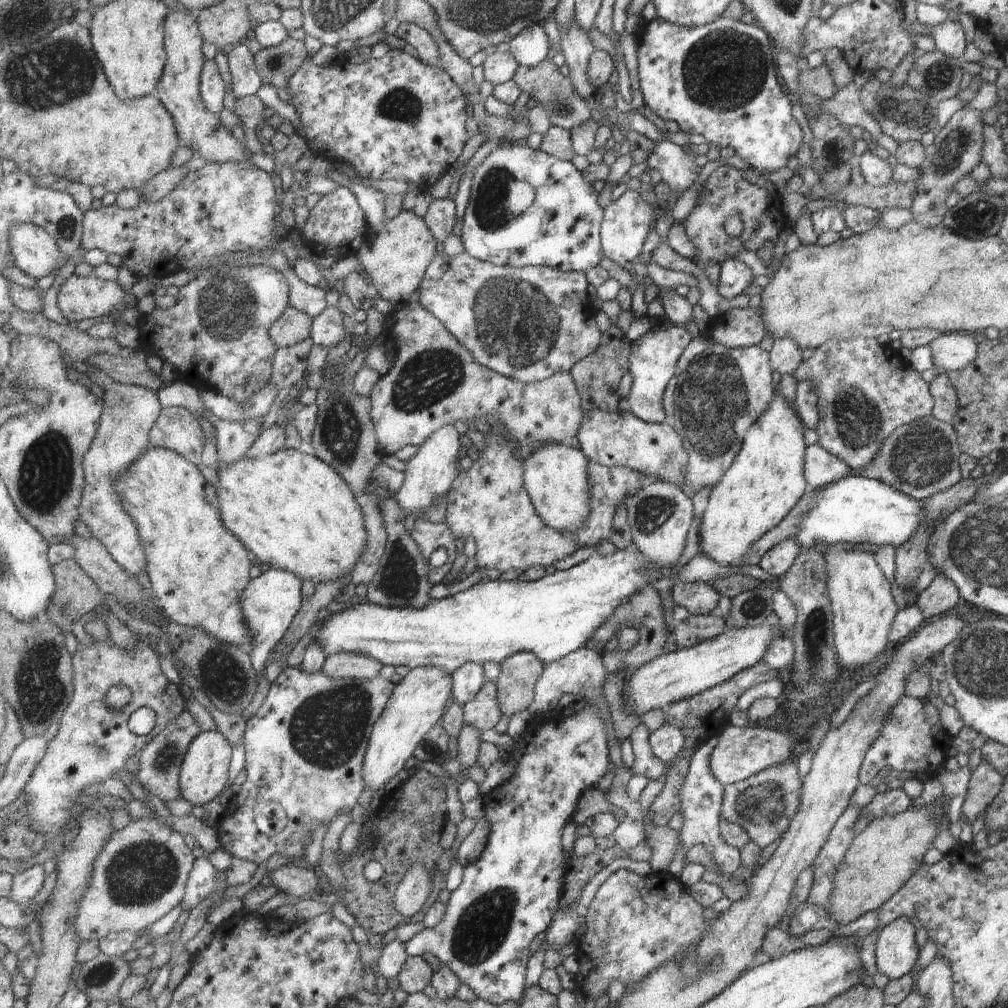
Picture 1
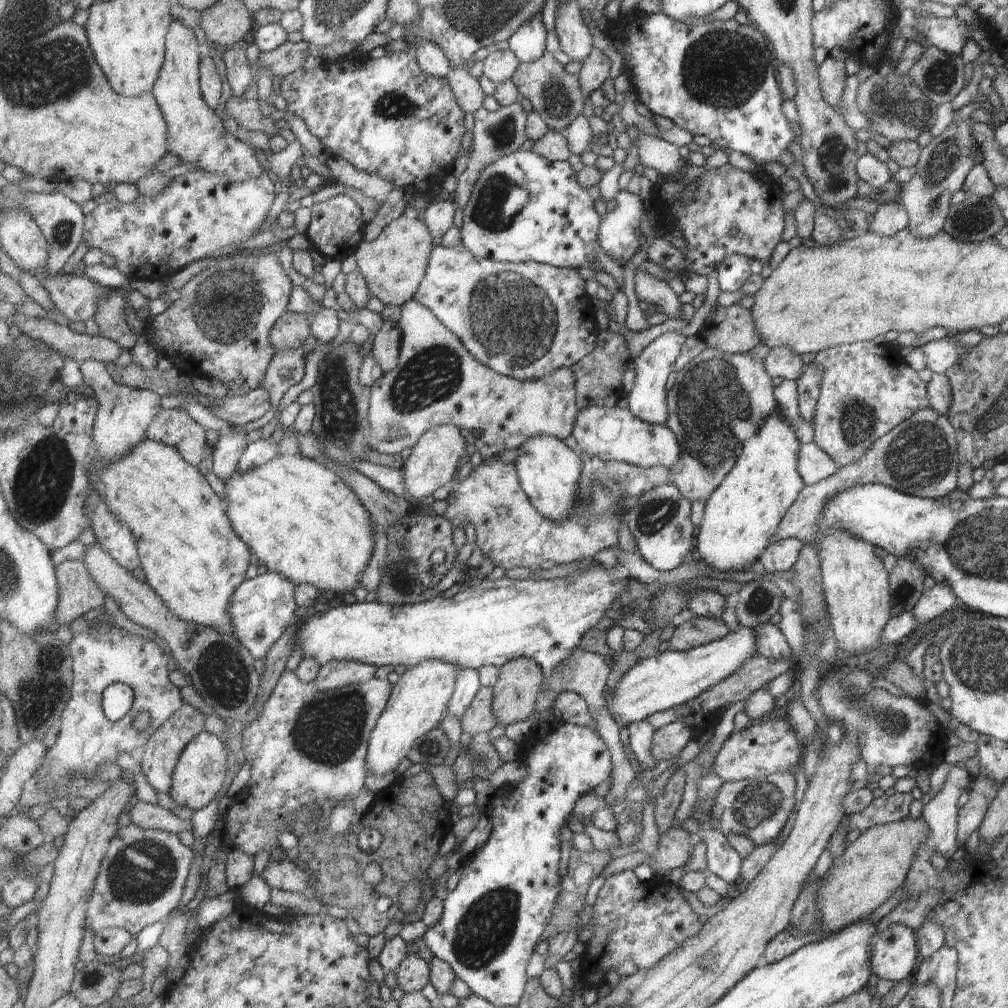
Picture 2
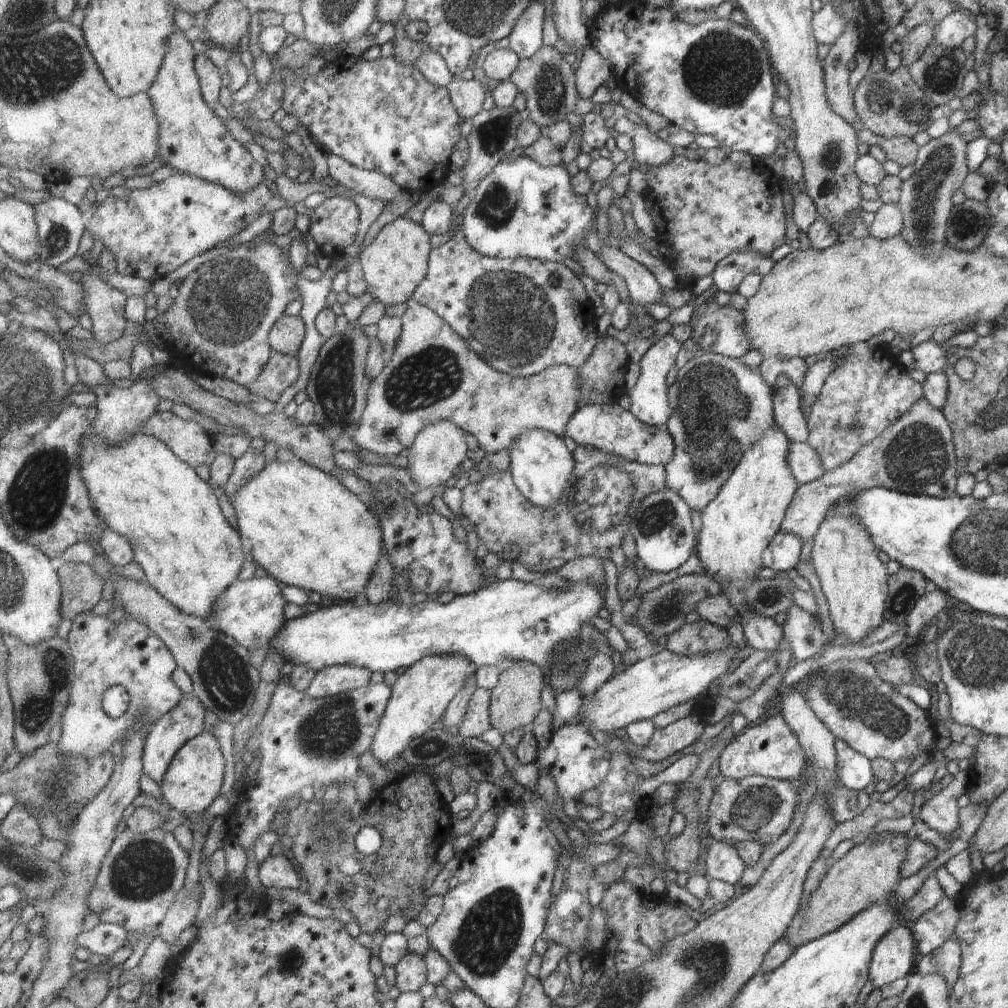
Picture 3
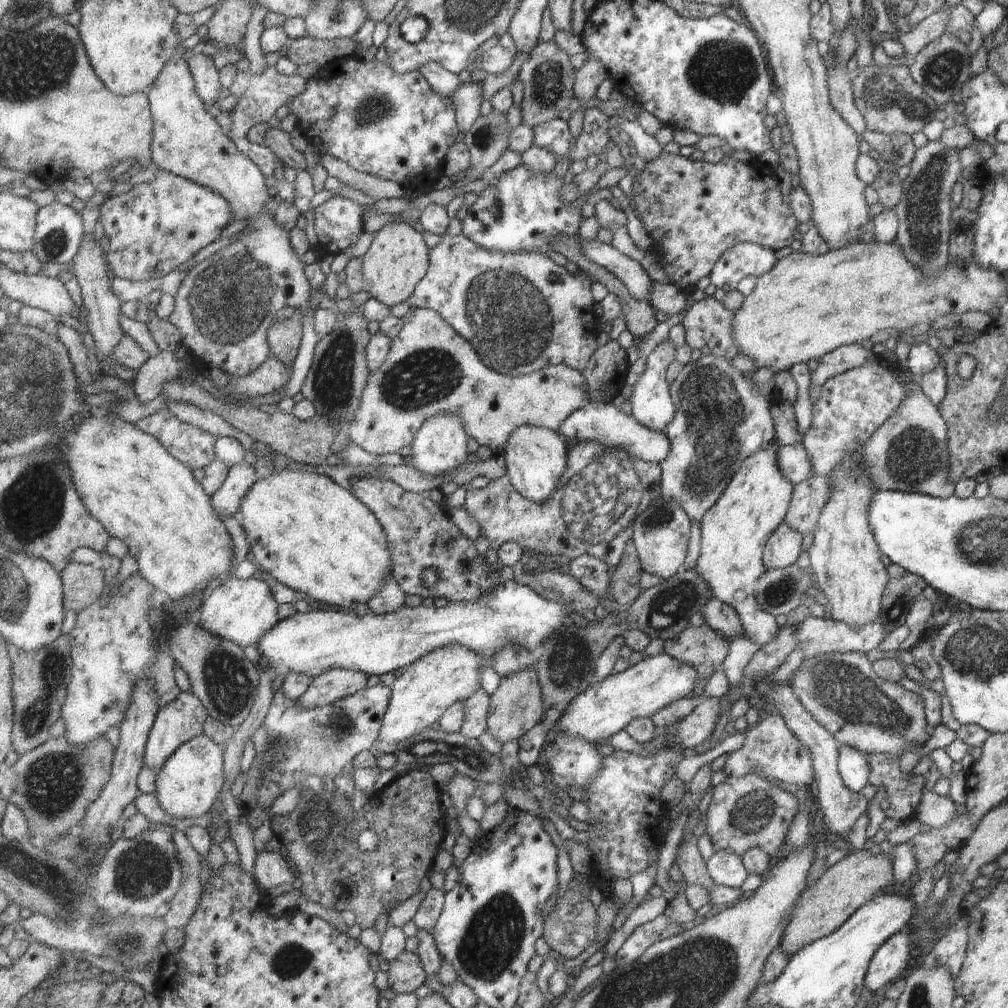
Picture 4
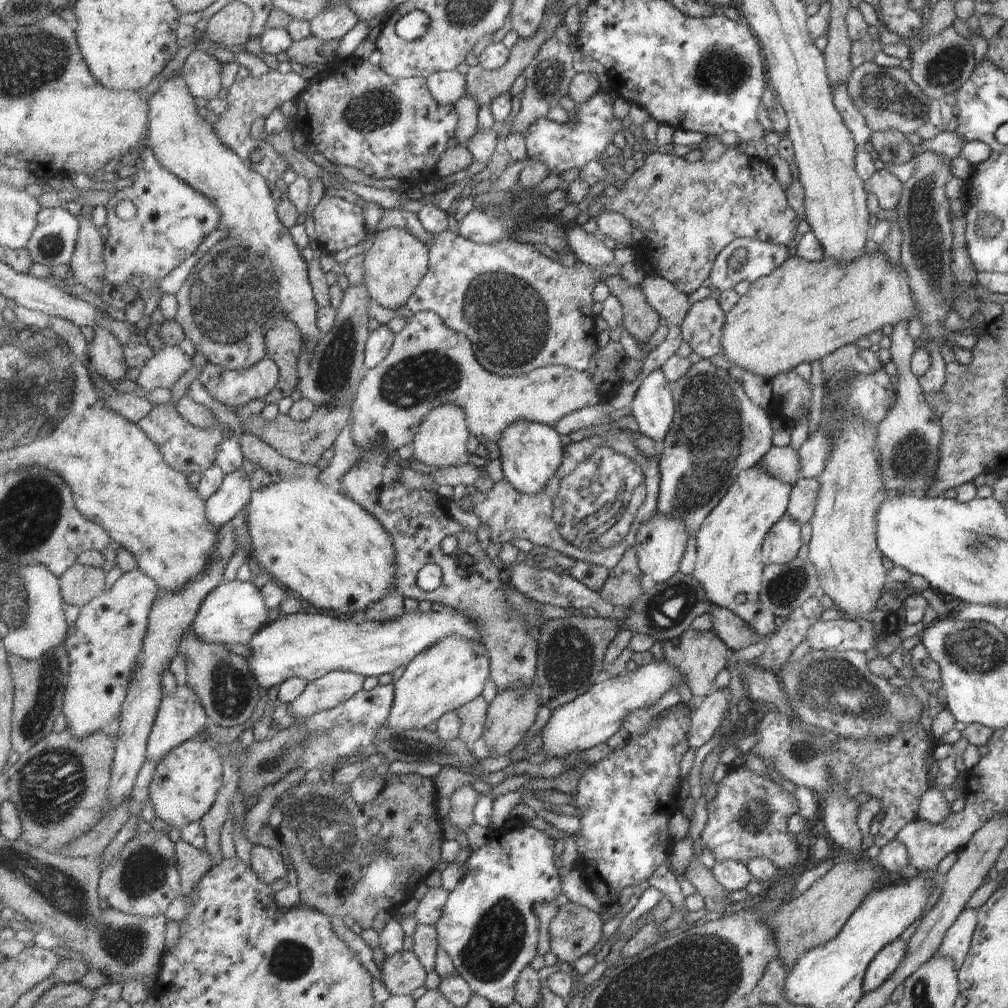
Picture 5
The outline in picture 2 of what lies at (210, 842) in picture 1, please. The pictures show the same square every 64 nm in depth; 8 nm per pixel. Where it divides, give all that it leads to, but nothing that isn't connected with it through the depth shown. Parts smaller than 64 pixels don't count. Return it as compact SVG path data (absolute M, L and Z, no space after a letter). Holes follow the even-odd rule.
M138 801L129 812L132 824L139 828L167 830L171 833L194 832L191 820L180 819L170 810Z

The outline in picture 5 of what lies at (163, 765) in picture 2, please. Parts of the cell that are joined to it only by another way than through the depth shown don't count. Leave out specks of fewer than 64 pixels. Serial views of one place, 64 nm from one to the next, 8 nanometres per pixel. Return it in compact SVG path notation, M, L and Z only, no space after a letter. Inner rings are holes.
M189 684L179 686L175 694L164 696L162 700L152 736L148 741L147 758L157 765L161 764L165 756L169 755L169 752L173 752L175 748L180 747L181 744L202 737L205 732L204 729L209 723L208 713L205 711L200 697L197 696Z

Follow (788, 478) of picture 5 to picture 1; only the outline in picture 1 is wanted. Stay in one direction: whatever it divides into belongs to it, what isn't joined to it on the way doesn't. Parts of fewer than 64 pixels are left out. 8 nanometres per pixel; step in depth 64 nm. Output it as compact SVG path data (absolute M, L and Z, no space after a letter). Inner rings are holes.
M817 444L807 445L803 454L803 476L808 489L817 489L847 477L849 466Z

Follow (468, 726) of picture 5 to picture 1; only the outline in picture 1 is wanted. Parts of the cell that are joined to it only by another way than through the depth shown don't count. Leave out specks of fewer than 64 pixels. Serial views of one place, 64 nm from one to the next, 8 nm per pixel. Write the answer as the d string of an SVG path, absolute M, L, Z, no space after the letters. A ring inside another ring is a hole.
M497 681L486 682L483 690L464 707L464 716L465 722L481 730L481 733L494 729L501 722L503 712Z

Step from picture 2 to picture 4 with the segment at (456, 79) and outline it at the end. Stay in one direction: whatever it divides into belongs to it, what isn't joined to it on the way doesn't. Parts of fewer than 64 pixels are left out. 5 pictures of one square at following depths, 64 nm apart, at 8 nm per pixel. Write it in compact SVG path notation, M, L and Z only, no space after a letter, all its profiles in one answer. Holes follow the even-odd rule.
M475 82L464 83L457 88L452 100L456 105L457 121L460 122L460 132L466 135L471 126L481 115L481 108L484 102L483 88Z

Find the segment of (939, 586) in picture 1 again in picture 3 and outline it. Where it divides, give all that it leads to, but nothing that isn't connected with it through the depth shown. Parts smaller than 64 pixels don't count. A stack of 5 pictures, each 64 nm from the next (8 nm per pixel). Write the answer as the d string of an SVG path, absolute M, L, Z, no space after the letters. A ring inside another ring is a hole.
M935 588L933 592L925 592L915 602L904 621L907 638L915 638L919 634L919 630L945 608L946 596L945 592Z

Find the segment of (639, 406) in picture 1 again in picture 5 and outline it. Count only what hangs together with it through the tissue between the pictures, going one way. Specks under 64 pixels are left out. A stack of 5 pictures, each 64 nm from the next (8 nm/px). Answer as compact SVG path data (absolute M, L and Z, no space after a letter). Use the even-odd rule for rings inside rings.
M660 369L653 370L641 382L631 403L638 429L653 440L664 442L676 420L677 404L672 388Z

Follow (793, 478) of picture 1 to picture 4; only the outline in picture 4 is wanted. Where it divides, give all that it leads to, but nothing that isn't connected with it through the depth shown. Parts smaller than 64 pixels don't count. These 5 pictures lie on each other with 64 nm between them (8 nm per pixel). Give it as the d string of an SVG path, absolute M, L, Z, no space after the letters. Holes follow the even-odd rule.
M774 439L749 456L721 492L721 497L705 512L699 526L699 557L695 572L707 582L711 597L727 604L739 618L743 637L761 648L779 634L773 617L756 604L753 592L764 572L762 553L767 538L782 524L793 490L793 484L777 466L777 448Z

